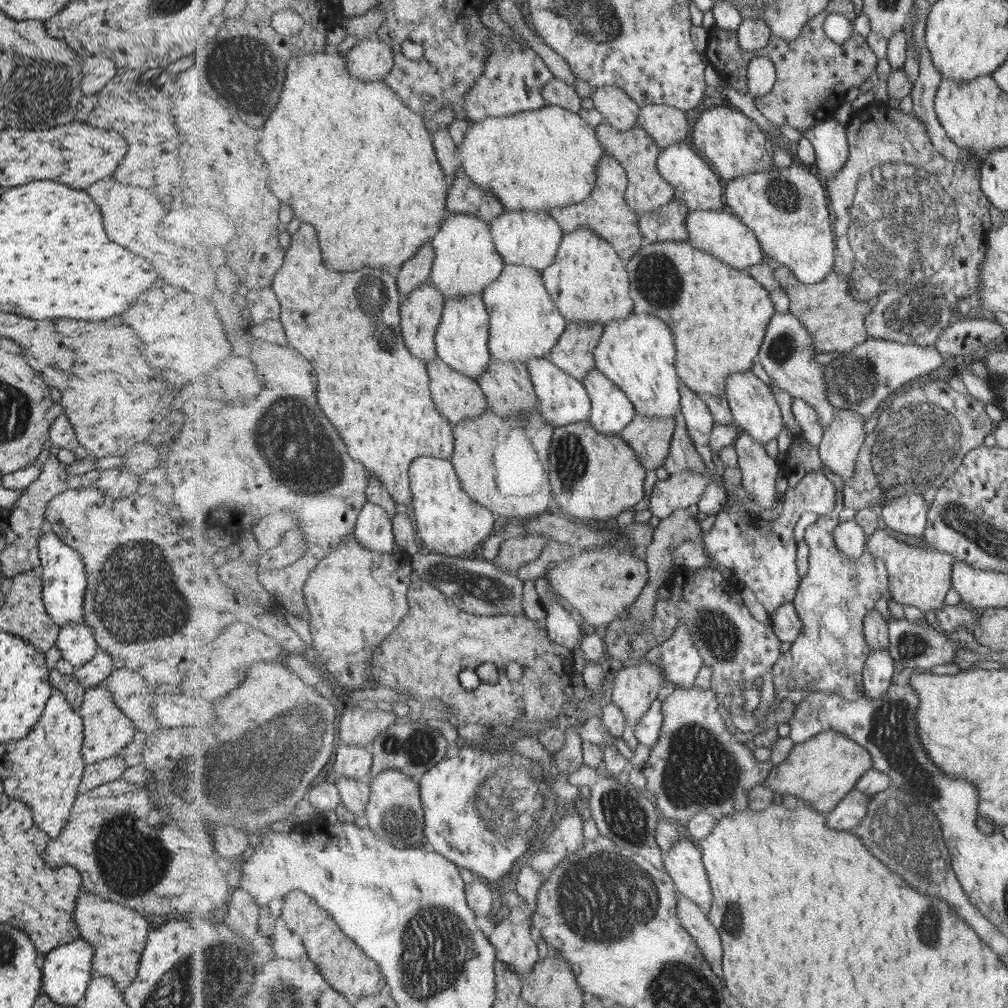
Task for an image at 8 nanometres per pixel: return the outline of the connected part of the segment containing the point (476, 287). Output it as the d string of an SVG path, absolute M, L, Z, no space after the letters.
M449 213L432 245L436 250L436 259L430 280L441 290L445 300L483 295L487 286L491 286L503 272L505 262L497 251L492 226L477 216Z

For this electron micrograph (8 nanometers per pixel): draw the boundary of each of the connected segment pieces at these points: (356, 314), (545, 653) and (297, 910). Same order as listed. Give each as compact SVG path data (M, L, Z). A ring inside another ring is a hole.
M303 224L290 235L285 260L269 287L281 306L279 321L283 324L283 339L313 362L317 372L317 402L337 430L341 430L341 436L349 446L348 453L382 480L397 503L409 505L414 501L410 482L412 462L422 456L453 458L456 439L454 427L438 409L429 390L431 378L426 362L417 358L404 342L400 311L403 299L396 277L373 266L365 266L365 270L359 272L329 270L323 264L315 226ZM373 336L381 336L381 346L371 342Z
M425 580L412 582L408 601L409 614L374 654L372 672L375 682L389 686L399 695L407 692L421 703L425 699L441 702L445 713L447 710L453 713L450 720L458 721L458 732L471 723L485 723L489 728L498 722L518 722L521 725L530 722L552 723L561 713L561 706L567 702L564 690L571 686L575 672L575 652L553 642L542 623L533 621L525 614L481 616L459 610L451 599L441 594L439 588ZM485 663L496 666L500 680L495 685L480 684L475 690L465 690L465 686L461 686L461 670L477 670Z
M292 890L285 897L285 922L293 932L303 936L307 955L321 967L329 984L356 1003L366 996L379 994L388 987L388 978L361 945L358 945L310 894L304 890Z

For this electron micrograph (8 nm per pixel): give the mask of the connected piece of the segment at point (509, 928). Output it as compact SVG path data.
M504 920L495 926L489 936L496 946L499 961L506 962L517 974L530 974L539 962L539 946L531 934L532 920L515 924Z

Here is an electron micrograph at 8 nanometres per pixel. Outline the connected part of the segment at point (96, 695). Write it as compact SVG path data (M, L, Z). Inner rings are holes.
M103 681L94 687L85 689L77 714L82 720L82 761L84 766L122 753L121 750L129 744L136 731L133 723L119 710L119 707L113 704L113 698L107 692L106 684Z

